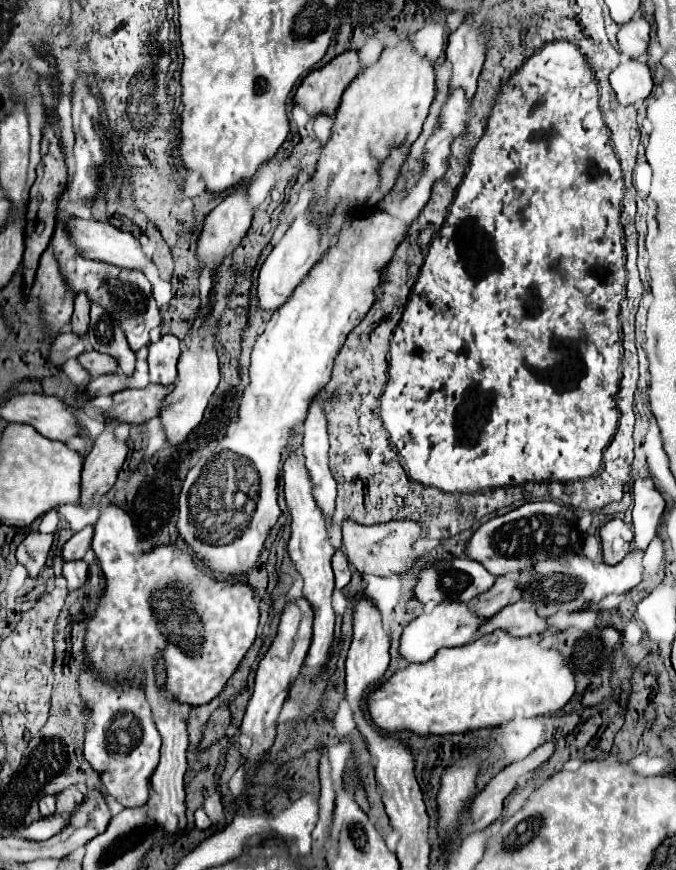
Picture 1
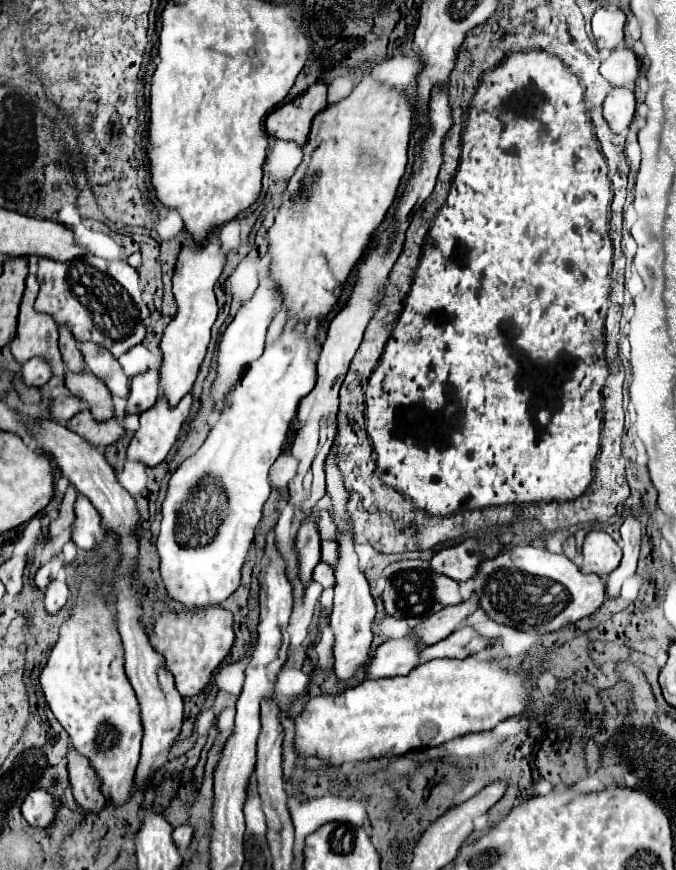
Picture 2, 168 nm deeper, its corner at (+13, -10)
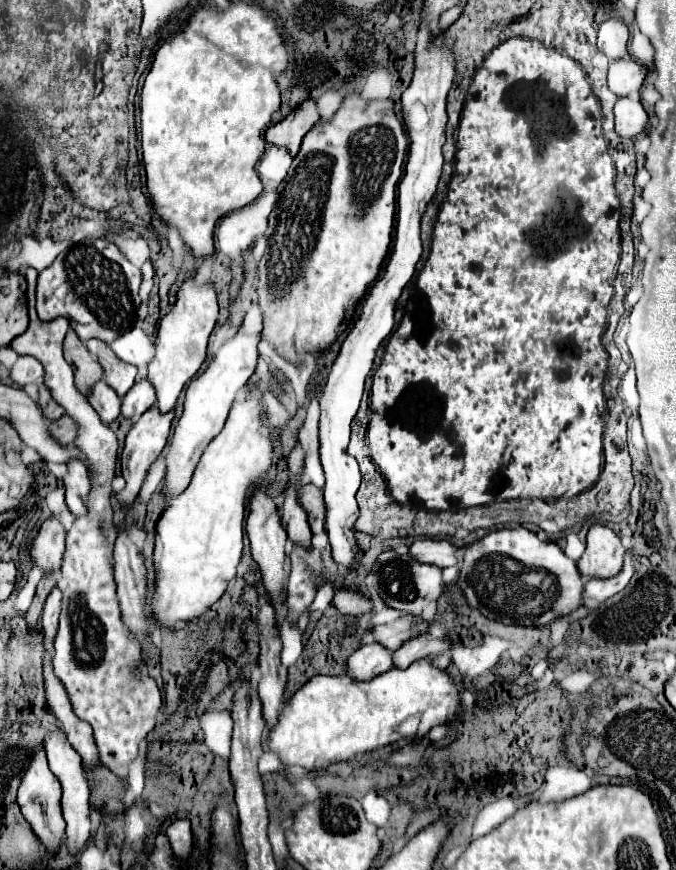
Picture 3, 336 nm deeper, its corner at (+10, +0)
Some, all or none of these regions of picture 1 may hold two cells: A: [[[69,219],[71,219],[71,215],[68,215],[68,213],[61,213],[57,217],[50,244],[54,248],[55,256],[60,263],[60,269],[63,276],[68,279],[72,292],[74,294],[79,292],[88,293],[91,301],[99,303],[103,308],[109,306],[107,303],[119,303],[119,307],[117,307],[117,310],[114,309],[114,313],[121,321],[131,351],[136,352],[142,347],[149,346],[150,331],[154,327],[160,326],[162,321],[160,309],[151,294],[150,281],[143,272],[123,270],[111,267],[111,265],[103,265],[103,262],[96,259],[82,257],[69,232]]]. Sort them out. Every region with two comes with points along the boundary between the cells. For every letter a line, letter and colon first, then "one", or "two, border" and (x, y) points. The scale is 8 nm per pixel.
A: one

